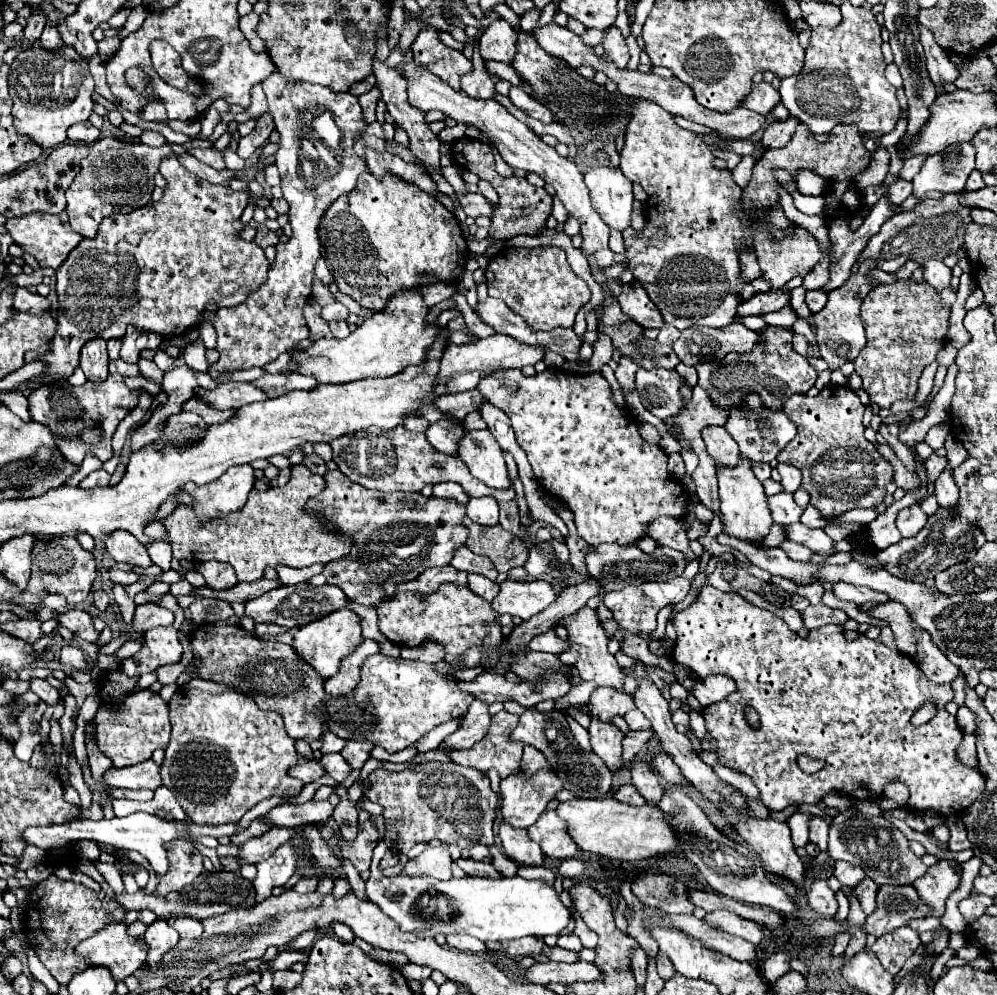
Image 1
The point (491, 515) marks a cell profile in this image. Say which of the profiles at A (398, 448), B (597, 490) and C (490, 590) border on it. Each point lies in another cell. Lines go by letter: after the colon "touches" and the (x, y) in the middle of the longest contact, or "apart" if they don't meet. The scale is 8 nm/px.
A: touches (486, 496)
B: apart
C: apart

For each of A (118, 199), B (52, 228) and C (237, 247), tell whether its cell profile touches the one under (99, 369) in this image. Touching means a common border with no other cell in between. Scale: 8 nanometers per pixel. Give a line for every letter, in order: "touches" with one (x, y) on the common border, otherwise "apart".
A: apart
B: apart
C: touches (85, 343)

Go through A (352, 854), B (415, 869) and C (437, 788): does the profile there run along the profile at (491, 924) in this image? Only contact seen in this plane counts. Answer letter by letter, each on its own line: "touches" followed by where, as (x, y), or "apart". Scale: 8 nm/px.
A: touches (372, 854)
B: touches (426, 875)
C: touches (387, 844)

